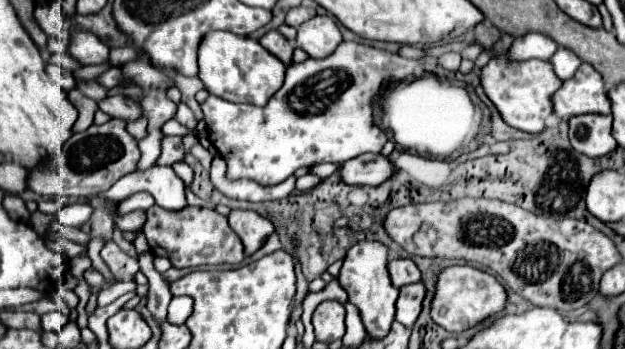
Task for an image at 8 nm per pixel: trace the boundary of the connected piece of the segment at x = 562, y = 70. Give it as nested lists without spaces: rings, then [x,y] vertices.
[[[558,47],[556,53],[554,53],[548,61],[550,61],[550,65],[554,67],[554,73],[556,73],[562,81],[572,79],[572,75],[574,75],[574,73],[578,71],[578,67],[582,65],[582,61],[578,59],[576,53],[566,51],[566,49],[562,49],[562,47]]]

